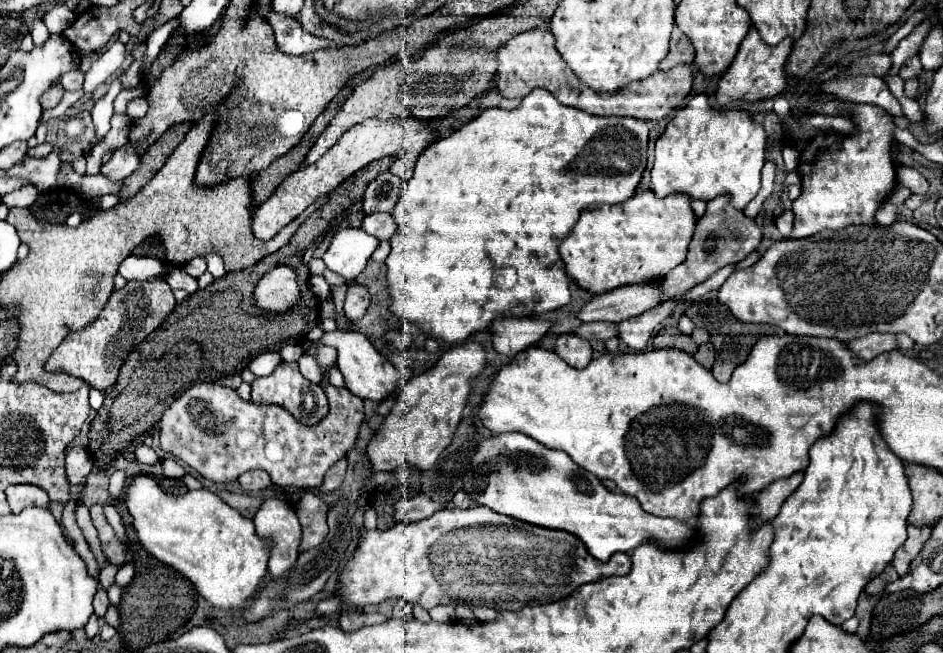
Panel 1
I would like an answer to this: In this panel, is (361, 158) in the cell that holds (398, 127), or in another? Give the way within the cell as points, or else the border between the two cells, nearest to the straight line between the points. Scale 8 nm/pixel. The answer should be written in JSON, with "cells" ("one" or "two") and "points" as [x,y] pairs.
{"cells":"one","points":[[378,141]]}

